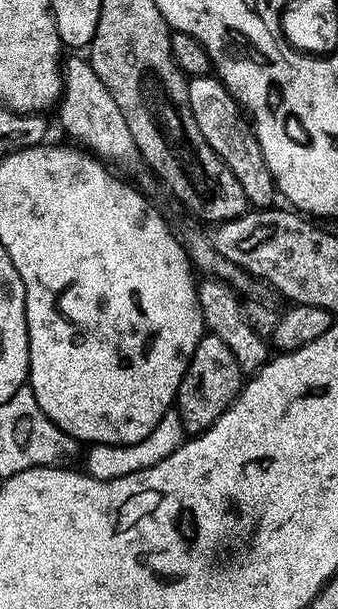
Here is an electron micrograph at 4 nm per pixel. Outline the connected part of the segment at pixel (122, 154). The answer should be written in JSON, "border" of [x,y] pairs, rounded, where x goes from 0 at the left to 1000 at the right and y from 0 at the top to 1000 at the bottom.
{"border":[[[195,94],[186,102],[186,153],[175,163],[183,210],[228,232],[219,235],[314,268],[402,268],[411,259],[405,238],[388,223],[388,210],[376,210],[376,197],[364,197],[364,184],[352,184],[352,171],[340,171],[340,158],[317,151],[305,131],[281,125],[269,105],[249,94],[204,94],[216,95]]]}

